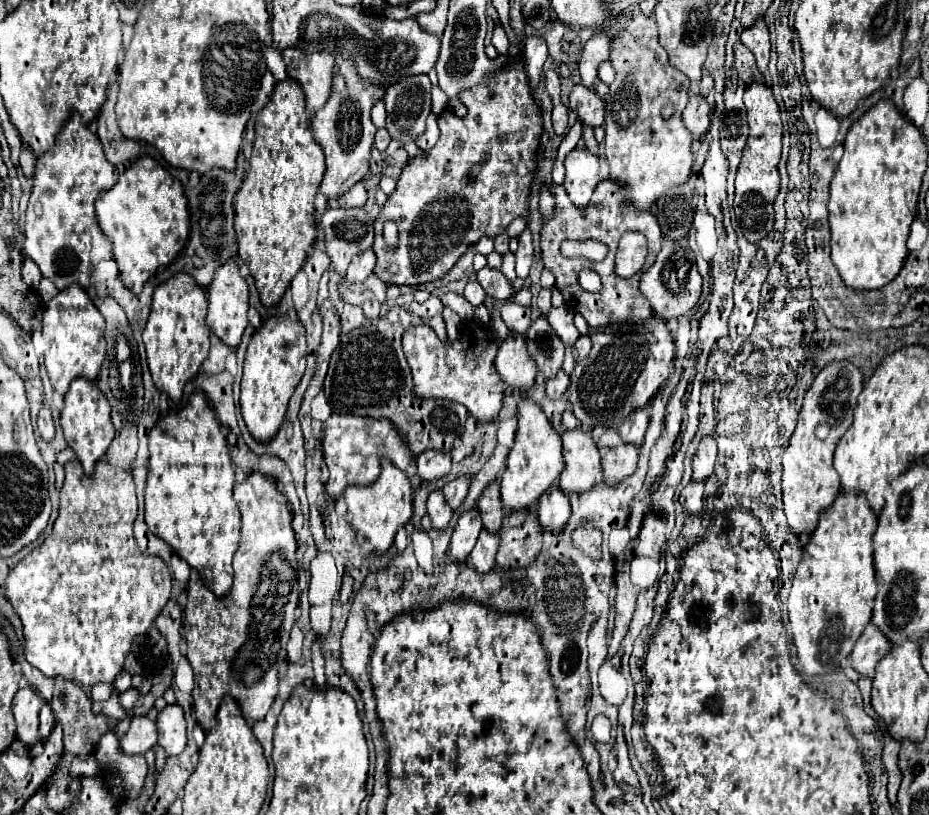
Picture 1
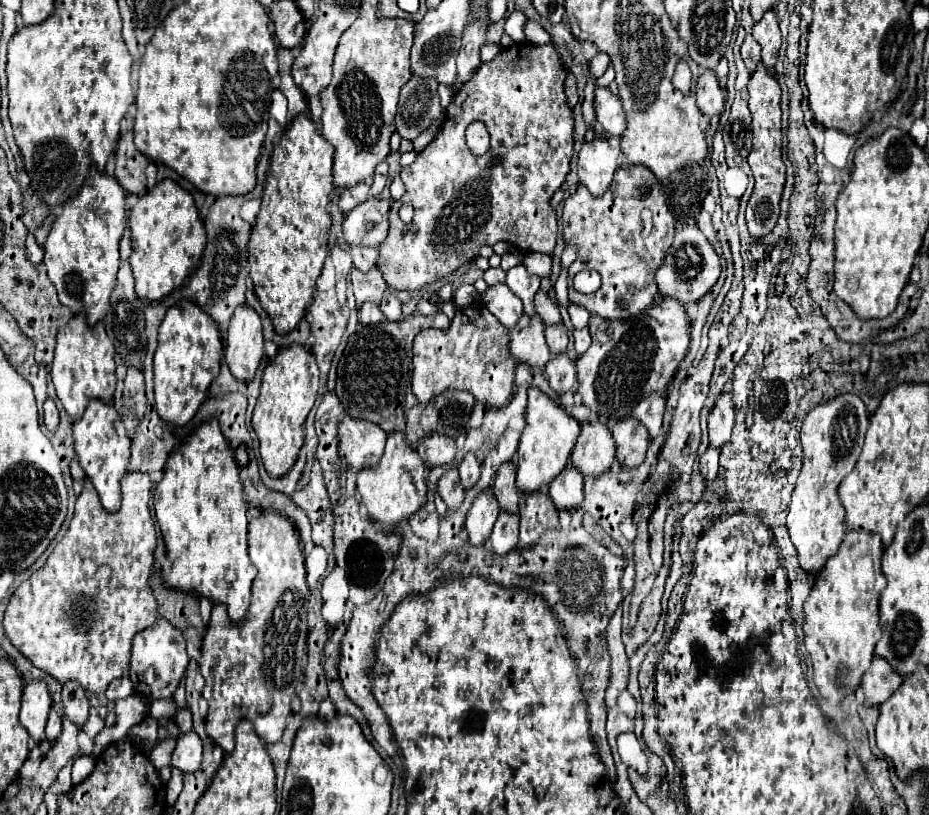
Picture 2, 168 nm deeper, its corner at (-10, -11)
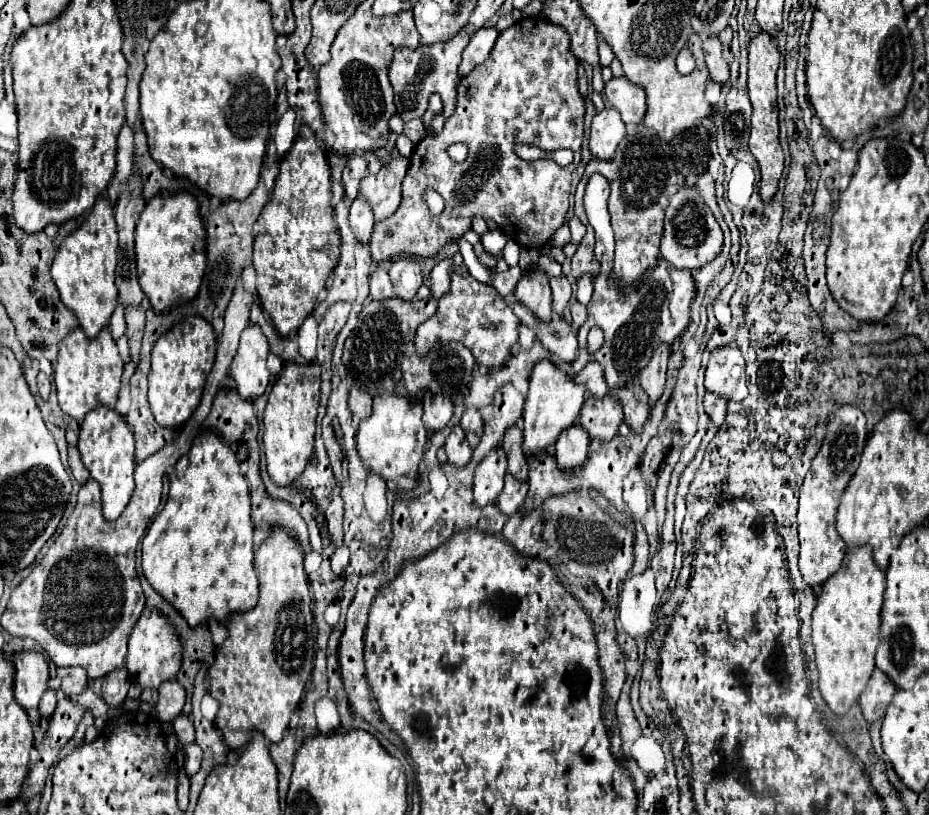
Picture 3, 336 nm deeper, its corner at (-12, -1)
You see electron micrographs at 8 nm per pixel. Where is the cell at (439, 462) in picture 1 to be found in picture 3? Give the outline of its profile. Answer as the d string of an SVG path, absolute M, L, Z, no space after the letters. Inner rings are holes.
M424 392L424 426L430 432L438 432L442 430L448 420L452 418L452 400L442 396L442 394L434 394L434 392Z

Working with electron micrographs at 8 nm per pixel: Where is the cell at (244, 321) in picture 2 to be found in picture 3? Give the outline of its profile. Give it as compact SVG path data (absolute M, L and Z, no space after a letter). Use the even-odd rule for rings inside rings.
M250 324L242 332L238 352L230 366L230 376L236 382L236 390L246 402L254 402L254 398L262 396L270 382L266 358L268 342L264 340L262 330Z

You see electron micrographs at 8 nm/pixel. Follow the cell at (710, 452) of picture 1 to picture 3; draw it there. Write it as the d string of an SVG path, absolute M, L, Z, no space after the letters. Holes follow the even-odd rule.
M738 346L714 348L706 368L706 388L726 400L744 400L748 396L746 364Z

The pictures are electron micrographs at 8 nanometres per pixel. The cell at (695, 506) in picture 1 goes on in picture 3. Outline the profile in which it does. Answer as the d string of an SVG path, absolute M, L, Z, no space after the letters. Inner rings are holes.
M706 390L706 398L704 398L704 408L708 412L708 416L712 418L712 422L720 428L724 424L724 416L726 416L726 400L710 390Z

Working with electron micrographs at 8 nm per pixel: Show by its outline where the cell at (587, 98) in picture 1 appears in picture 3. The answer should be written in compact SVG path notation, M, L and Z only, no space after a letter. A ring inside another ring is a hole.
M612 78L604 88L606 102L622 114L624 124L640 124L646 114L646 92L638 84L622 78Z

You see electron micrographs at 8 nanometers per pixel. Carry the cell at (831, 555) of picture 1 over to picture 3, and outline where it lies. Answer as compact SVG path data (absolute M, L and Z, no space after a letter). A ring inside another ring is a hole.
M854 548L846 552L840 570L824 582L816 600L812 614L812 644L818 666L818 688L830 710L838 716L844 716L858 702L874 670L884 590L886 576L876 568L872 548Z

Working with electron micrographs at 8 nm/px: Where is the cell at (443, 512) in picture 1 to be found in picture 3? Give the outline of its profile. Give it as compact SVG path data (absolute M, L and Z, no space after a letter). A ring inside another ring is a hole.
M456 424L452 428L452 432L448 434L446 438L446 454L448 454L448 460L450 464L454 466L466 466L470 462L470 456L472 456L472 448L464 436L464 430L460 424Z

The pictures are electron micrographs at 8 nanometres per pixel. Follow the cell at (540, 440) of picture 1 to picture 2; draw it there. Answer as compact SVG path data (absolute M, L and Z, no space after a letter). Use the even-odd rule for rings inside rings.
M528 388L528 408L526 408L526 428L520 438L518 448L518 478L516 488L524 494L534 494L552 484L554 478L562 474L568 466L572 450L580 434L578 422L568 416L554 400L550 400L542 390Z

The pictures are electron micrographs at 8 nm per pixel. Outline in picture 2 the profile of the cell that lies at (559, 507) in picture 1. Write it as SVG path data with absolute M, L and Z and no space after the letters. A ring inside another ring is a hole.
M568 466L566 474L562 474L562 478L558 478L558 482L552 482L550 490L548 490L556 510L562 512L562 510L580 508L582 498L584 498L582 496L582 486L584 486L582 476L578 476L574 466Z

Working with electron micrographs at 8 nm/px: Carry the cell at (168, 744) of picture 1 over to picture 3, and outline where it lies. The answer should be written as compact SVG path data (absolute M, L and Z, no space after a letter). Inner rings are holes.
M196 742L188 744L184 748L184 770L186 770L186 774L194 776L200 770L200 762L202 762L202 750L200 750L200 746Z

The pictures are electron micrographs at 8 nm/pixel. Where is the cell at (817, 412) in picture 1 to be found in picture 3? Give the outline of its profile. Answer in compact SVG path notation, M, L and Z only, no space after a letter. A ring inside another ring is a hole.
M840 406L836 414L832 416L832 424L828 424L828 436L824 438L824 444L820 452L816 454L808 476L800 488L800 508L798 508L798 534L800 534L800 572L804 582L814 588L822 586L832 572L836 572L842 564L842 558L846 554L844 542L840 540L840 534L834 528L836 512L840 506L840 496L844 494L848 482L852 480L860 456L866 444L868 432L866 432L866 418L864 414L854 406Z

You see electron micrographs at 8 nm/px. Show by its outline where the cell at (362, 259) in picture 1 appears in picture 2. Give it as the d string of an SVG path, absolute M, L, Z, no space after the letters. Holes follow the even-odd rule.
M352 250L352 258L354 258L354 268L358 268L360 272L368 272L376 268L378 250Z

